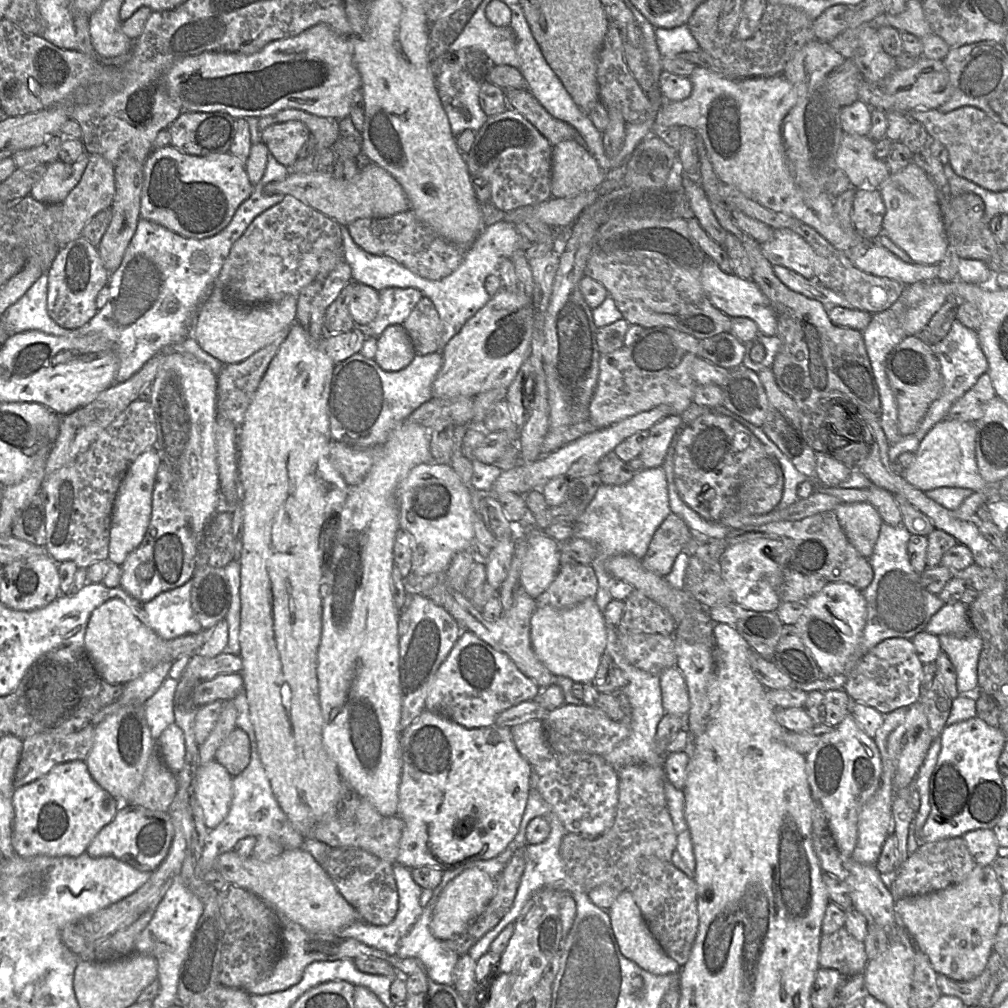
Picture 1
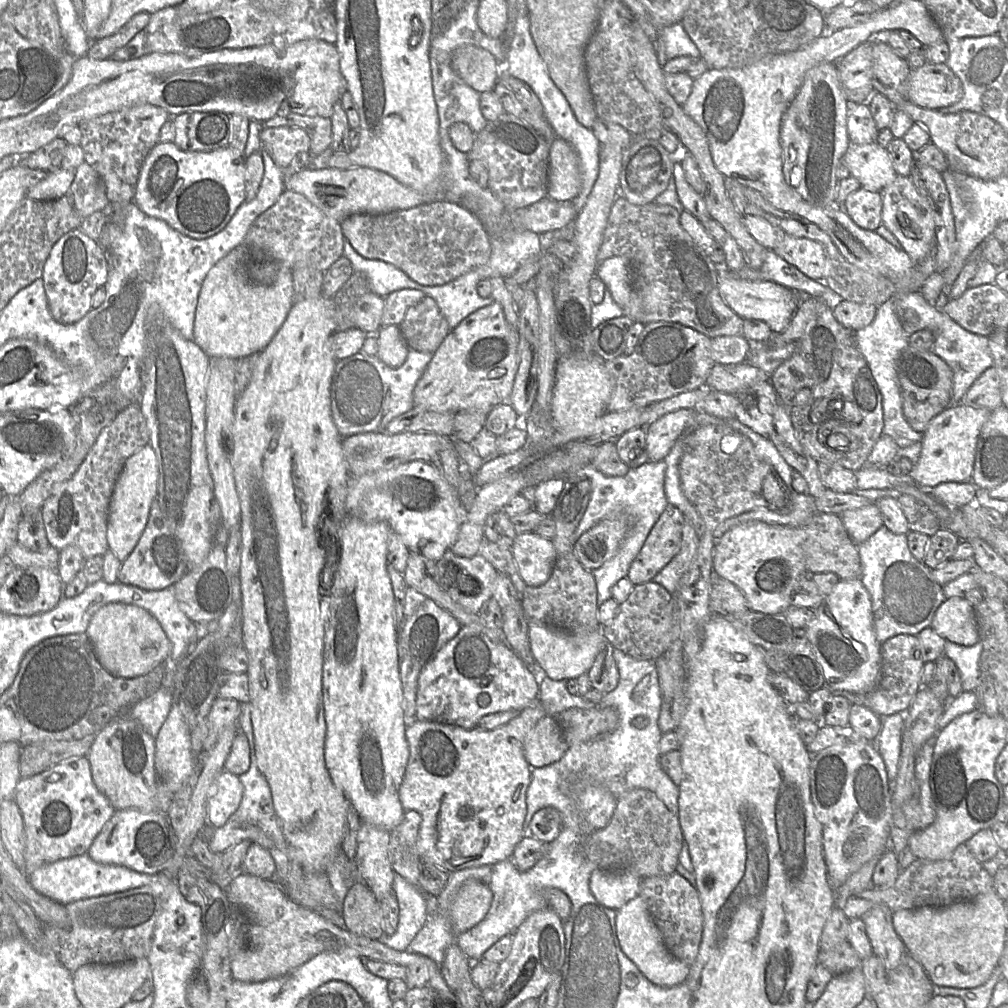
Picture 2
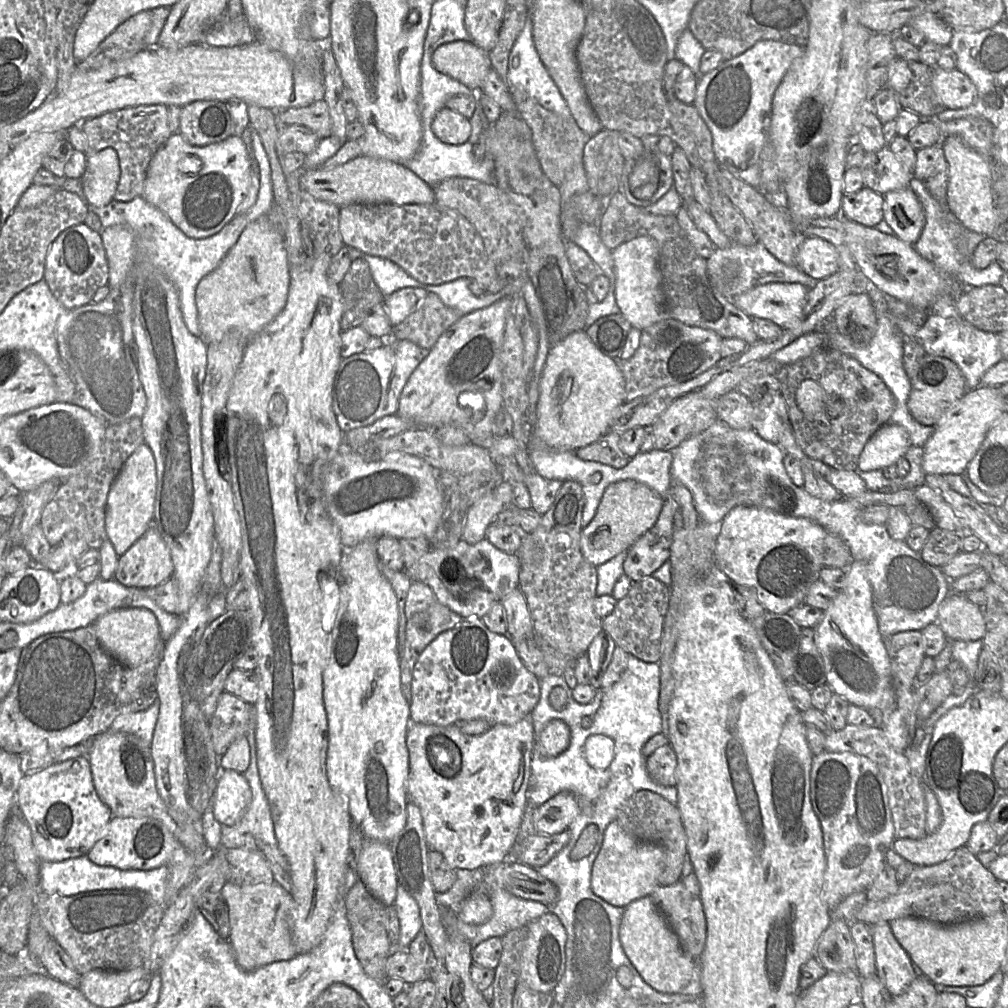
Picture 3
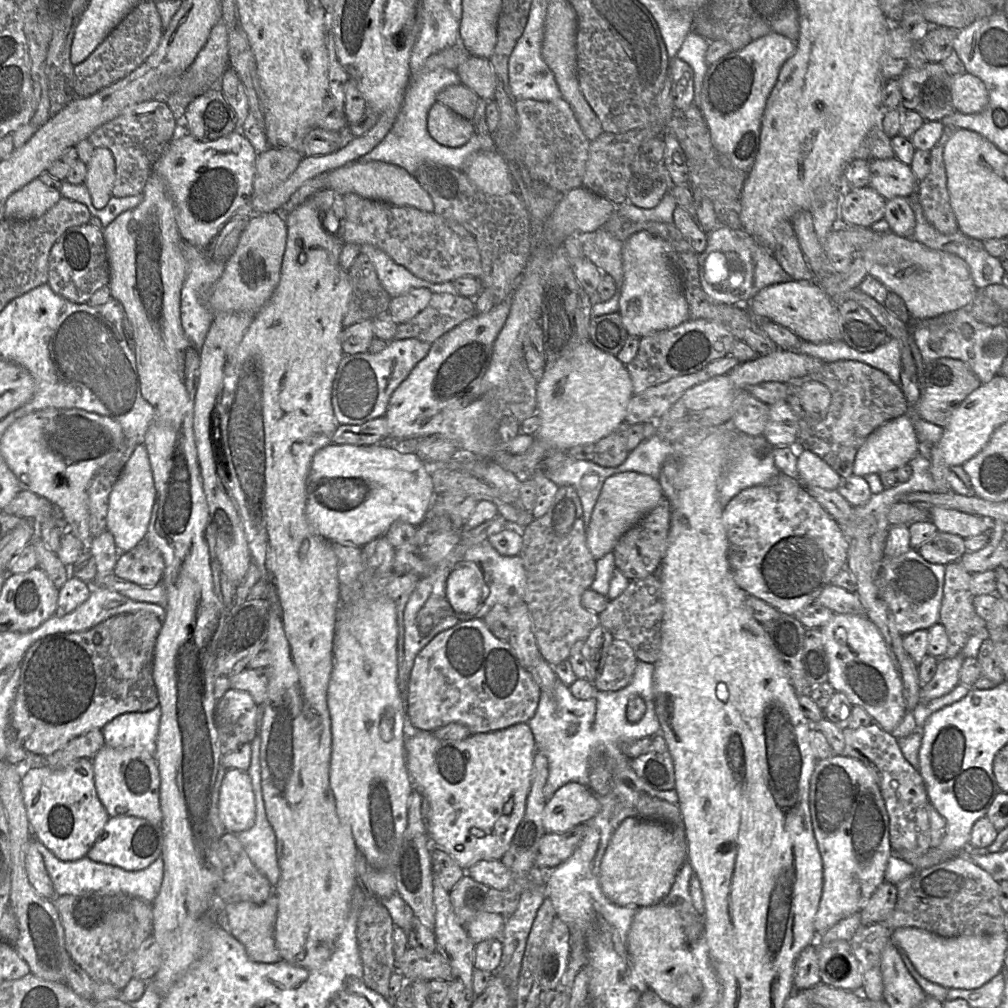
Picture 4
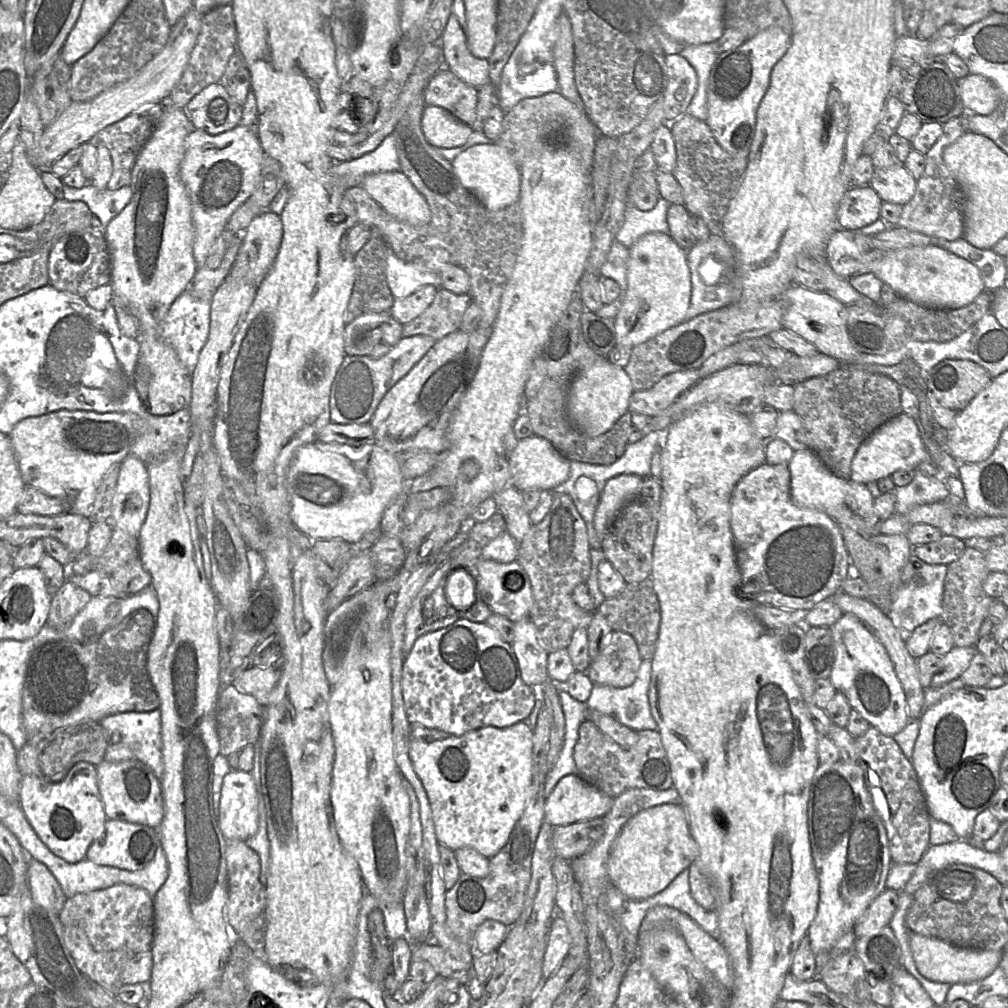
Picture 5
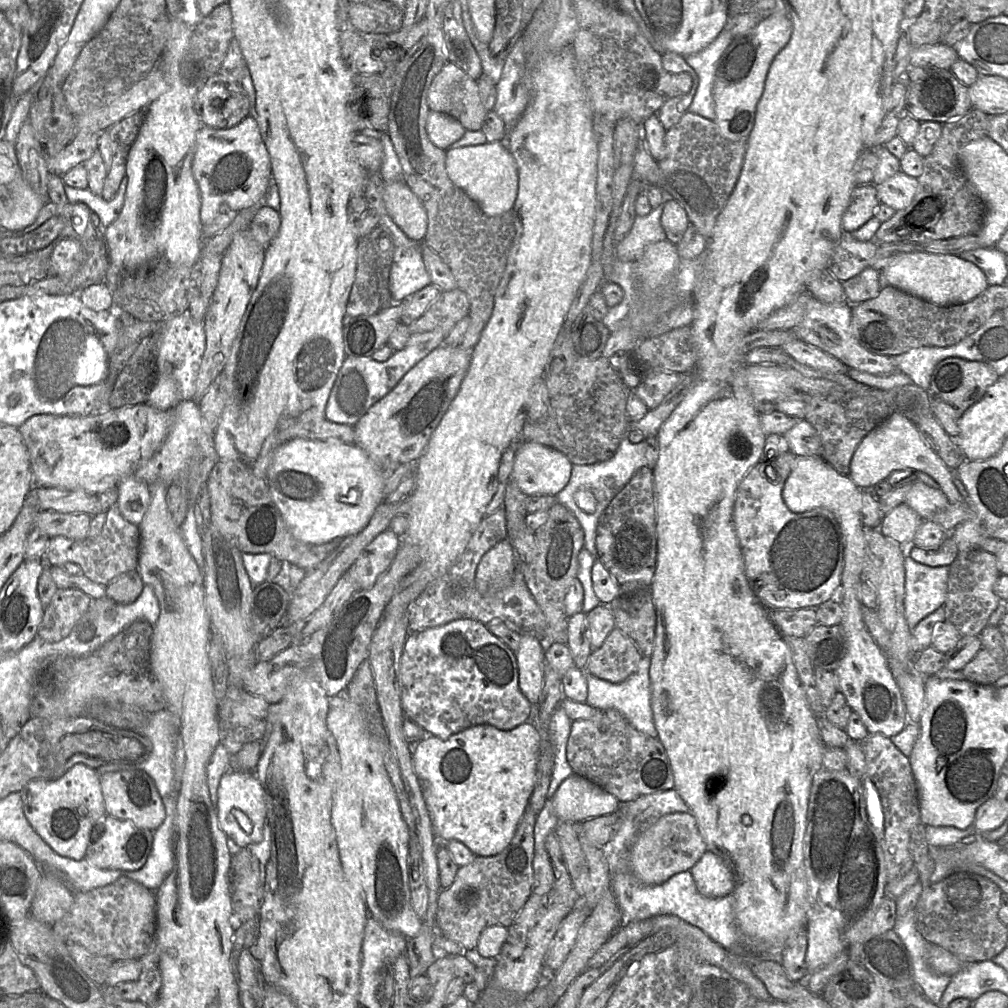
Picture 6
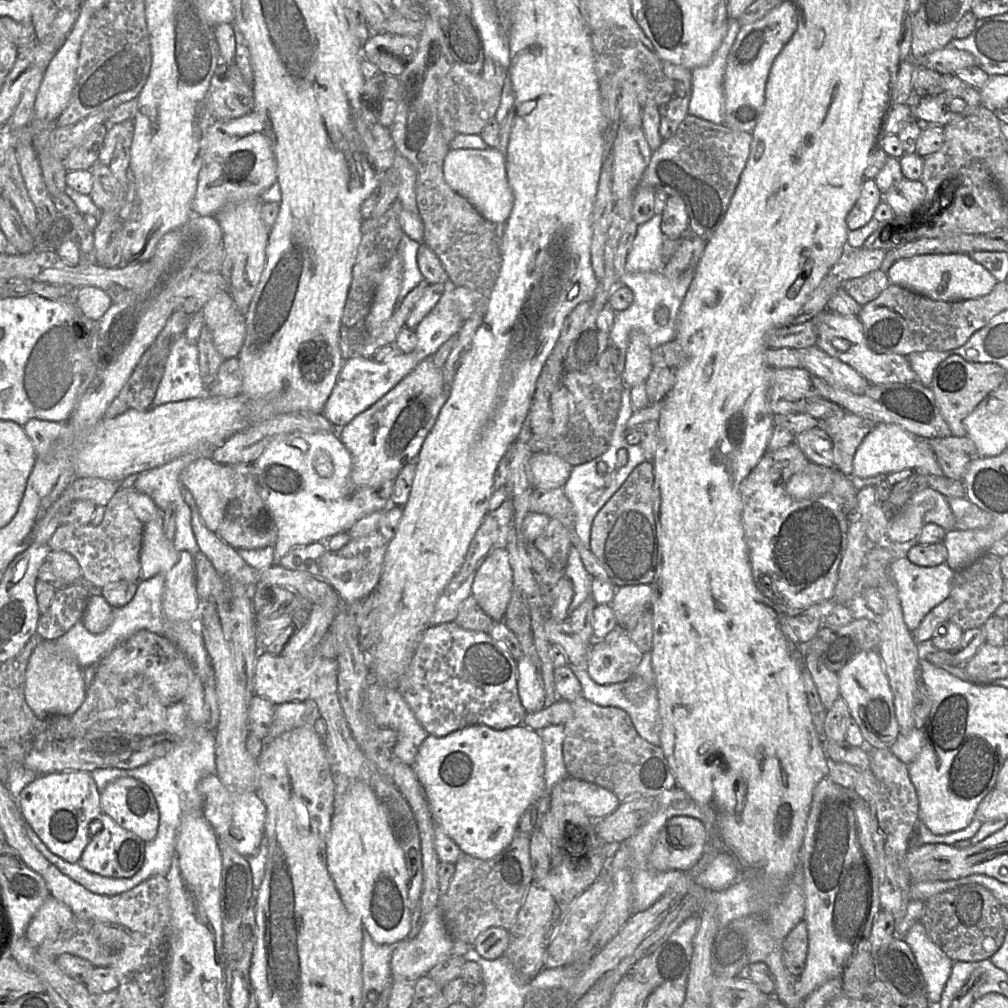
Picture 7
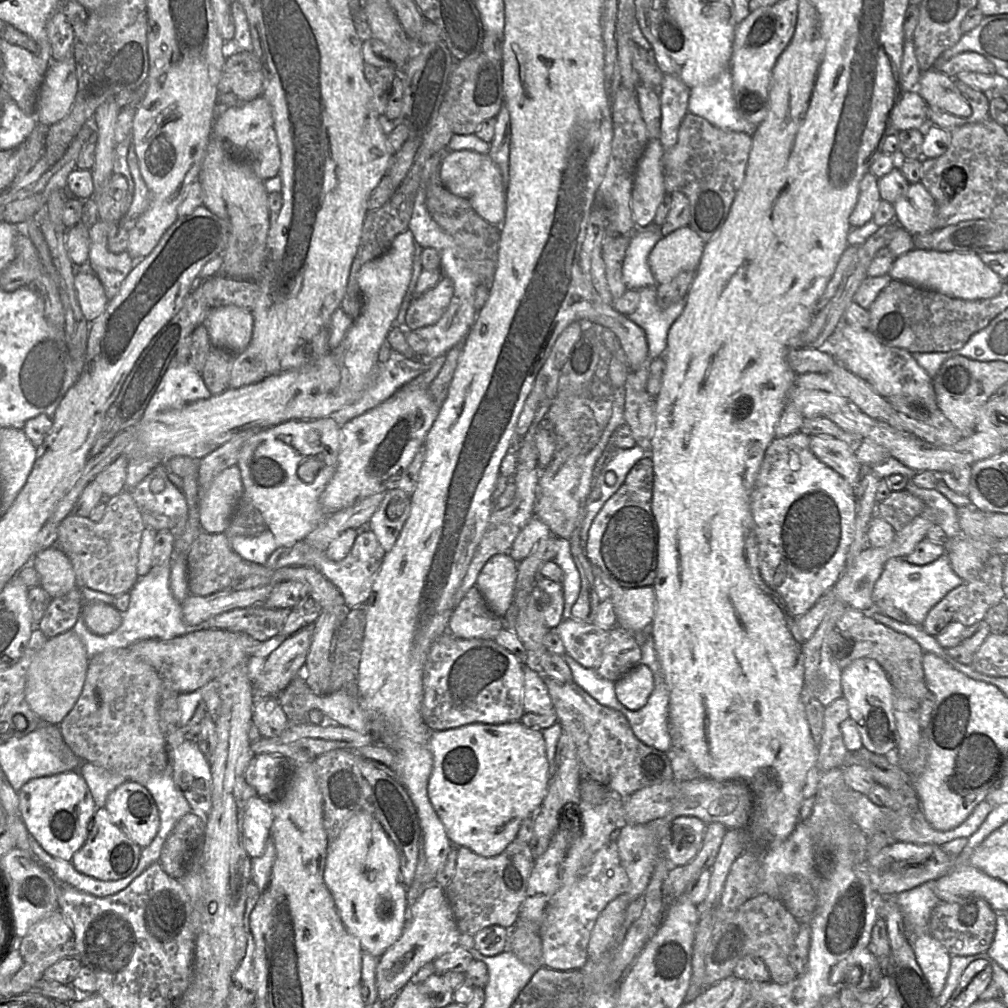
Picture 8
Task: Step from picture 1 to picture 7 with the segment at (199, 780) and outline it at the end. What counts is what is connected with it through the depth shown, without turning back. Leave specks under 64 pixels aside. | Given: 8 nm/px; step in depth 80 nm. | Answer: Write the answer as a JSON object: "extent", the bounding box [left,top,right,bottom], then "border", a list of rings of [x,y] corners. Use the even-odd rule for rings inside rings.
{"extent":[198,774,266,856],"border":[[[216,774],[204,776],[198,783],[202,796],[201,812],[211,824],[218,838],[227,841],[244,856],[252,855],[259,848],[265,833],[266,808],[256,792],[231,793]]]}

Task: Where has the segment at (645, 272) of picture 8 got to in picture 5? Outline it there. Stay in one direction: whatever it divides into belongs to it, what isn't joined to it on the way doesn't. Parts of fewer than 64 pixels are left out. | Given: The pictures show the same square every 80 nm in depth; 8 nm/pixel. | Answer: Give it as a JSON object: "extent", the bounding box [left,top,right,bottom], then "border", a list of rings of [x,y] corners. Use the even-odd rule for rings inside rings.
{"extent":[616,198,671,248],"border":[[[659,198],[656,206],[649,211],[641,211],[630,203],[624,212],[624,221],[616,235],[616,240],[630,248],[641,236],[651,232],[670,235],[667,222],[667,211],[671,203]]]}

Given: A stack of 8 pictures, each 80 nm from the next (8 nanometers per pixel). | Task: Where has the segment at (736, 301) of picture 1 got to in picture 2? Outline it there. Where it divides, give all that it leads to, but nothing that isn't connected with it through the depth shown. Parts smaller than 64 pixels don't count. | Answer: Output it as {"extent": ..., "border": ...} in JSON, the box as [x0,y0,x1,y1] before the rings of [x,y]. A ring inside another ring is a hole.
{"extent":[718,270,799,333],"border":[[[724,270],[718,273],[719,293],[724,302],[741,318],[756,319],[768,324],[773,333],[783,331],[791,322],[799,306],[796,293],[772,281],[749,281],[740,279]]]}

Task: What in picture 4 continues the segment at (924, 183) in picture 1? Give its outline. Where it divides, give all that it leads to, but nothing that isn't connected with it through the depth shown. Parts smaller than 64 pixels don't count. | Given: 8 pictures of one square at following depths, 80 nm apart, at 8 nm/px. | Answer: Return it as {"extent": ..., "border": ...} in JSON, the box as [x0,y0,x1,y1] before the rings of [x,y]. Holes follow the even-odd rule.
{"extent":[884,196,915,237],"border":[[[897,196],[886,200],[884,220],[891,232],[901,237],[913,237],[915,213],[907,197]]]}

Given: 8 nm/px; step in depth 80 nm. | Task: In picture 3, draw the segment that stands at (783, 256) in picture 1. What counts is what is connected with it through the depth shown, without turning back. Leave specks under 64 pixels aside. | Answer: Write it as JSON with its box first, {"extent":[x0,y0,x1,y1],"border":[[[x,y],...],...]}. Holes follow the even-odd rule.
{"extent":[796,237,840,280],"border":[[[799,237],[796,266],[816,280],[839,271],[840,254],[830,242],[820,237]]]}

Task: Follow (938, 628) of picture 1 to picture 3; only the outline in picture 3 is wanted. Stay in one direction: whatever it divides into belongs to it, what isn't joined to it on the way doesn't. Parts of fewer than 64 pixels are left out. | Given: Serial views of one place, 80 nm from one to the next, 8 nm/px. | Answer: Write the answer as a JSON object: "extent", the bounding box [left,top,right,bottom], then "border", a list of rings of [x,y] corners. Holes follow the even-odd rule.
{"extent":[936,593,986,641],"border":[[[949,593],[940,604],[936,623],[955,641],[977,641],[986,633],[982,609],[957,593]]]}

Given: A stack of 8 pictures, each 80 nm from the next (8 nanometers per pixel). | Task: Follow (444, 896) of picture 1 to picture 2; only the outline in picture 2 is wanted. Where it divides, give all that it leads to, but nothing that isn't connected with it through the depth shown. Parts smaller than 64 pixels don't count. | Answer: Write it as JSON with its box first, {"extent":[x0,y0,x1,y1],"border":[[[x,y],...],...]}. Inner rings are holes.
{"extent":[449,880,492,933],"border":[[[476,880],[465,882],[458,890],[449,920],[454,933],[462,933],[480,923],[492,902],[492,891],[487,884]]]}

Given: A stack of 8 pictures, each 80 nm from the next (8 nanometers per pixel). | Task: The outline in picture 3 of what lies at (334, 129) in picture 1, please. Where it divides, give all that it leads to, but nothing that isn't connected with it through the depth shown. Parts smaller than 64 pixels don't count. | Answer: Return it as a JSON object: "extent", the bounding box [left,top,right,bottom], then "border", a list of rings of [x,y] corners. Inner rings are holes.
{"extent":[275,99,332,139],"border":[[[325,99],[304,108],[292,108],[276,113],[275,121],[279,127],[305,126],[320,139],[332,136],[332,122]]]}

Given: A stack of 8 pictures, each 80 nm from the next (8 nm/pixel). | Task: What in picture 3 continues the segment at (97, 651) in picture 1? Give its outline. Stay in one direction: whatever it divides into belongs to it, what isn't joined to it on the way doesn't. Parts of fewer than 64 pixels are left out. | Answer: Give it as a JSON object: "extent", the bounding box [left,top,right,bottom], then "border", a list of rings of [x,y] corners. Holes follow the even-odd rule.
{"extent":[92,607,160,667],"border":[[[138,607],[119,608],[100,616],[92,625],[99,643],[117,661],[127,667],[137,667],[156,657],[160,644],[160,629],[154,614]]]}

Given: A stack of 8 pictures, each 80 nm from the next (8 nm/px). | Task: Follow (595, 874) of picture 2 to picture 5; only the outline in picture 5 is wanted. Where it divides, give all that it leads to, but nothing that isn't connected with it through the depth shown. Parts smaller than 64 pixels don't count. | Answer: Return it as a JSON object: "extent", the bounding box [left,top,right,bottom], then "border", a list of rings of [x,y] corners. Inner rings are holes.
{"extent":[608,805,699,899],"border":[[[658,805],[632,817],[622,828],[609,855],[608,878],[626,897],[646,899],[664,890],[698,856],[699,847],[691,835],[684,807]]]}

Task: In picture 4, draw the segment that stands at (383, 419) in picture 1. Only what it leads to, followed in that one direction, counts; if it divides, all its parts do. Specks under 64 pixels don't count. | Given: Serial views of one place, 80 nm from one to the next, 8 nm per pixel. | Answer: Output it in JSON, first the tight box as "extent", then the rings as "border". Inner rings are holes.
{"extent":[331,338,430,425],"border":[[[415,338],[393,339],[379,353],[344,355],[335,374],[331,393],[337,422],[340,425],[358,425],[384,417],[393,392],[427,356],[430,348],[430,343]]]}

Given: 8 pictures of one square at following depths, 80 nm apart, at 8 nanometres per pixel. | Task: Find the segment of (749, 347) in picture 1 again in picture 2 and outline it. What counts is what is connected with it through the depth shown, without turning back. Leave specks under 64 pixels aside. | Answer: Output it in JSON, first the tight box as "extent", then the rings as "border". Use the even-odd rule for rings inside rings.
{"extent":[744,342,796,376],"border":[[[750,342],[749,353],[744,362],[771,376],[778,366],[793,355],[796,348],[796,342],[783,346],[776,346],[773,343]]]}

